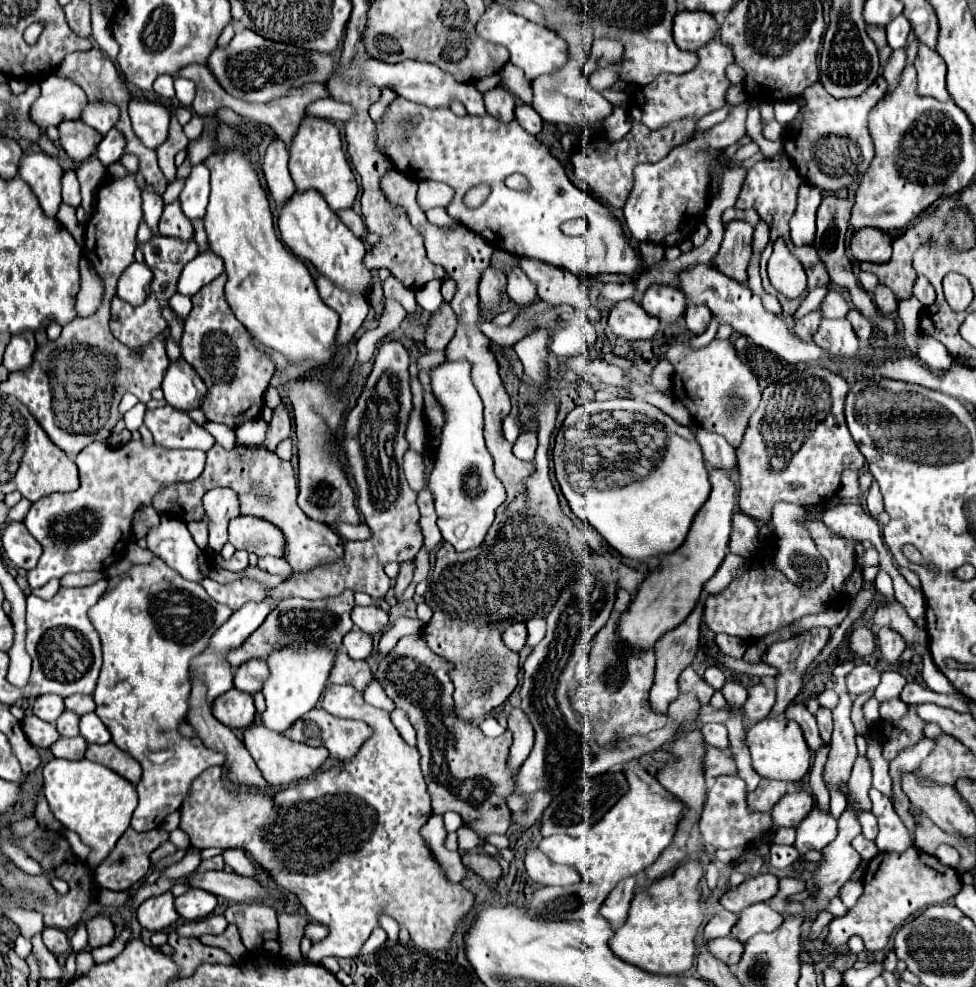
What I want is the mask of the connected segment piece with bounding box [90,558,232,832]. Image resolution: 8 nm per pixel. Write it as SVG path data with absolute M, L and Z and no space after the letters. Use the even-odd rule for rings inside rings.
M160 558L146 566L132 566L126 574L110 580L110 590L90 608L90 618L102 640L104 664L94 690L96 714L108 726L112 742L124 752L132 754L142 766L142 778L136 784L140 802L132 816L136 832L158 828L164 818L176 812L188 798L192 782L208 768L222 766L224 754L216 752L196 738L182 738L180 724L190 712L190 660L208 648L212 634L232 616L232 608L210 600L202 584L184 580L178 572L168 568Z

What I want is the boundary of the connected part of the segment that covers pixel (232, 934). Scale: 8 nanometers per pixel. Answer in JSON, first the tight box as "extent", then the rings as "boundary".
{"extent":[198,924,246,960],"boundary":[[[228,924],[228,928],[218,936],[200,936],[198,940],[202,944],[206,944],[206,946],[216,946],[216,948],[226,950],[234,960],[242,960],[244,954],[246,954],[246,948],[244,948],[244,944],[240,940],[238,928],[232,926],[232,924]]]}

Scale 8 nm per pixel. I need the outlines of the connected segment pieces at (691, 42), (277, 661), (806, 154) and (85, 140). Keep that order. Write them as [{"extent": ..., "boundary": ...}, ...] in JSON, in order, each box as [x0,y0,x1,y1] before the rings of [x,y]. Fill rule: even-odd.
[{"extent":[672,10,718,52],"boundary":[[[682,10],[674,16],[672,30],[674,30],[674,42],[678,44],[680,50],[696,52],[718,32],[718,22],[708,12]]]},{"extent":[262,642,336,732],"boundary":[[[322,642],[296,644],[296,646],[278,648],[276,652],[272,652],[266,658],[270,676],[262,688],[262,694],[266,698],[266,710],[262,714],[262,724],[270,730],[284,732],[286,728],[292,726],[294,720],[298,720],[308,710],[312,710],[324,692],[326,680],[334,666],[334,658],[336,658],[336,650],[328,648]]]},{"extent":[784,78,886,192],"boundary":[[[876,78],[868,92],[860,94],[858,98],[832,98],[820,82],[808,86],[804,90],[806,104],[800,108],[800,114],[794,124],[800,126],[794,138],[788,138],[788,128],[784,134],[784,152],[792,156],[800,176],[826,192],[838,192],[842,188],[850,188],[860,180],[860,176],[870,166],[874,156],[874,146],[868,134],[866,116],[878,100],[886,94],[886,80]]]},{"extent":[58,120,102,162],"boundary":[[[82,120],[62,122],[58,126],[58,132],[60,132],[60,146],[74,162],[84,162],[86,158],[90,158],[102,140],[102,136]]]}]

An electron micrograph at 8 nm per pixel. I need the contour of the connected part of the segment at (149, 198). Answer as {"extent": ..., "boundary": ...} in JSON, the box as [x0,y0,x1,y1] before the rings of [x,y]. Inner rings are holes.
{"extent":[142,186,164,236],"boundary":[[[146,186],[146,190],[142,192],[142,200],[144,200],[144,202],[142,202],[144,222],[150,226],[152,234],[158,236],[158,220],[160,220],[160,216],[162,216],[162,208],[164,208],[162,198],[156,196],[150,186]]]}

